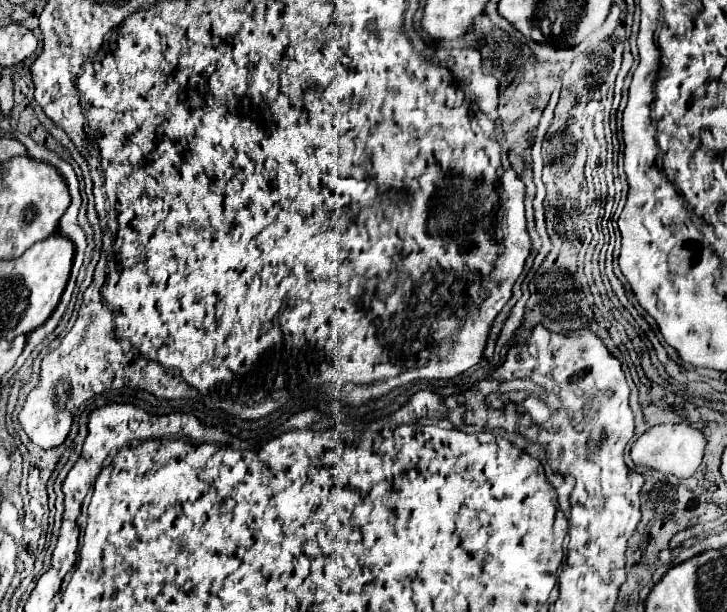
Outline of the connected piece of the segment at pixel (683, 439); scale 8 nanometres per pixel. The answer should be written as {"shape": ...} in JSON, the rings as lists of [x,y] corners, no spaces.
{"shape":[[[656,425],[640,435],[632,449],[630,457],[636,467],[648,467],[664,475],[676,475],[678,479],[688,479],[696,473],[698,465],[702,463],[706,439],[698,427],[692,425]]]}

